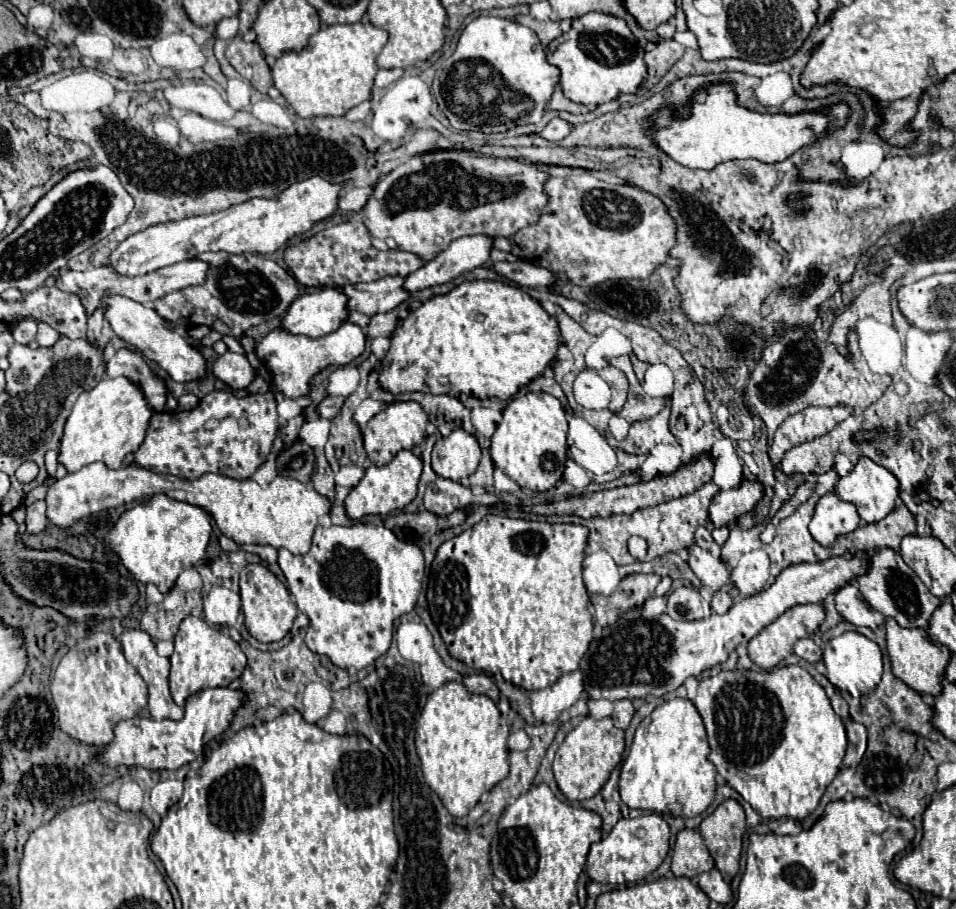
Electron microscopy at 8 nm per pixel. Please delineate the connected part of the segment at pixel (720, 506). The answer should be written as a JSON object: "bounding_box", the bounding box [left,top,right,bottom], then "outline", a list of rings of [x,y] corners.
{"bounding_box":[710,480,764,528],"outline":[[[742,480],[736,488],[716,494],[710,506],[710,518],[716,528],[736,522],[740,516],[754,512],[764,496],[764,486],[758,480]]]}

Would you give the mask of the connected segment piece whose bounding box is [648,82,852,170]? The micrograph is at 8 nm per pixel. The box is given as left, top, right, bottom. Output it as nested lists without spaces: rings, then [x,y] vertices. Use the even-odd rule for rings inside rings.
[[[712,82],[688,98],[688,116],[674,114],[674,106],[666,104],[648,116],[650,136],[654,144],[680,166],[692,170],[714,170],[728,160],[754,158],[764,164],[776,164],[794,152],[816,144],[822,136],[844,128],[850,120],[850,106],[834,102],[828,108],[800,114],[762,114],[738,104],[732,82]],[[706,92],[706,100],[698,96]]]

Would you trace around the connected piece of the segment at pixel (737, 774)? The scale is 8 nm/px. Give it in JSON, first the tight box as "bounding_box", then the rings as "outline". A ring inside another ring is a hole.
{"bounding_box":[694,666,846,820],"outline":[[[782,666],[782,668],[774,668],[770,672],[764,672],[764,670],[754,672],[754,670],[738,670],[738,668],[732,670],[732,672],[718,672],[716,676],[700,680],[698,694],[694,698],[694,706],[700,712],[700,716],[704,720],[704,726],[706,726],[706,732],[708,732],[708,742],[710,742],[708,760],[716,766],[718,774],[728,782],[728,786],[732,786],[762,818],[774,818],[774,820],[778,820],[778,818],[796,818],[796,820],[806,818],[818,806],[824,790],[828,788],[828,784],[834,780],[834,776],[842,768],[842,758],[844,758],[844,752],[846,752],[844,722],[832,710],[824,688],[800,666]]]}

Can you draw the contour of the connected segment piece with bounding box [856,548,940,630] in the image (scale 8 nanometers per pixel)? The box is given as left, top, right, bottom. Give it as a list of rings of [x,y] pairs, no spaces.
[[[878,550],[870,556],[870,572],[866,576],[856,578],[858,590],[866,598],[866,602],[884,616],[892,616],[902,628],[930,628],[930,618],[934,610],[940,606],[940,600],[924,586],[924,582],[914,574],[912,568],[900,558],[894,550]]]

